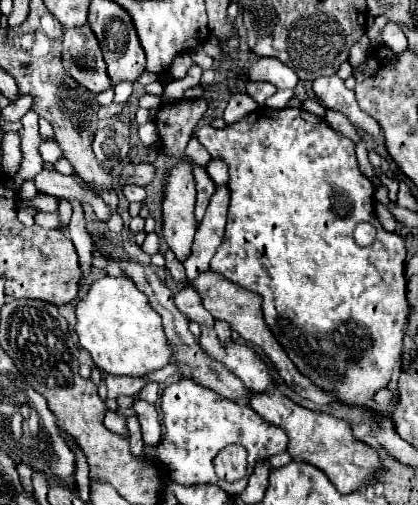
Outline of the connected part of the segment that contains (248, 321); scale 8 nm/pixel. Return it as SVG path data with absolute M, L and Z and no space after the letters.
M211 269L203 271L197 279L191 281L191 285L195 285L195 291L199 293L199 297L203 299L203 305L205 309L215 317L215 319L221 319L221 321L227 321L243 339L259 345L265 355L273 361L275 369L279 371L281 379L291 385L301 397L305 399L311 399L313 403L331 403L335 401L335 397L331 393L325 393L321 391L317 385L313 385L307 377L303 377L297 367L293 365L293 361L287 357L287 353L283 351L283 347L277 343L277 339L273 337L271 329L267 329L267 323L263 321L263 313L261 313L261 297L249 289L243 289L239 285L235 285L233 281L227 281L227 277L219 277L219 273L211 273Z

